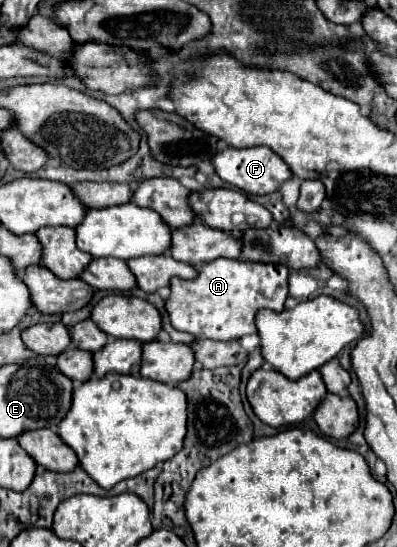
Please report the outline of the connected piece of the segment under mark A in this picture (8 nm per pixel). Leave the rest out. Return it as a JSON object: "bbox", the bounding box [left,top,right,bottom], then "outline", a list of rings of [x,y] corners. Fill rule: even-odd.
{"bbox":[165,258,289,340],"outline":[[[217,258],[213,262],[205,262],[197,270],[197,278],[193,280],[171,278],[171,294],[165,300],[165,310],[175,330],[193,334],[195,338],[237,340],[241,336],[257,332],[257,328],[253,326],[257,310],[283,310],[285,298],[289,296],[287,276],[289,270],[281,264],[257,264]]]}

